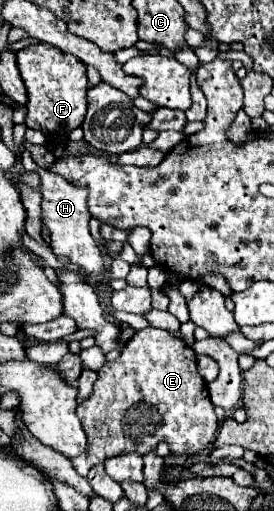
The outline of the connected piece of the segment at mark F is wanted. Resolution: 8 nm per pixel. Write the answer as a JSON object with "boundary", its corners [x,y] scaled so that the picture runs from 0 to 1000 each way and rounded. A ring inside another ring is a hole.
{"boundary":[[[135,84],[62,104],[62,127],[106,190],[91,233],[106,252],[135,252],[150,260],[259,260],[303,241],[318,217],[310,182],[325,174],[325,162],[318,131],[281,119],[281,112],[230,104],[193,88]]]}

